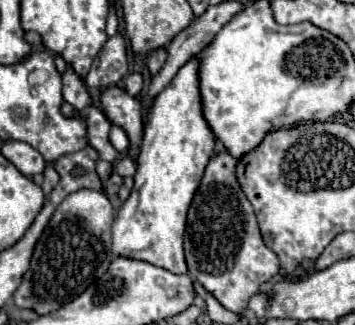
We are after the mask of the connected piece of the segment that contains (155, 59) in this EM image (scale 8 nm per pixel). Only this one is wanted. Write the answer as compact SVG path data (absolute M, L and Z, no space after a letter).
M158 48L148 56L148 70L150 74L156 74L156 70L160 70L160 66L166 62L166 48Z

